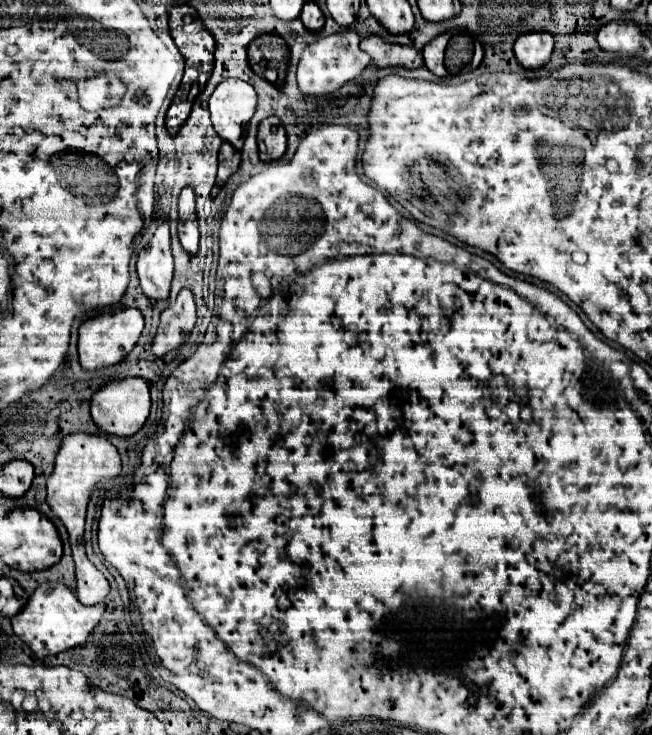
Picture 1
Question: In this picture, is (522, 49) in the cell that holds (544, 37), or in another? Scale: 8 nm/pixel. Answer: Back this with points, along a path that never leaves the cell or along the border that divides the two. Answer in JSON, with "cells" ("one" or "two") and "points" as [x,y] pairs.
{"cells":"one","points":[[547,47],[521,52]]}

